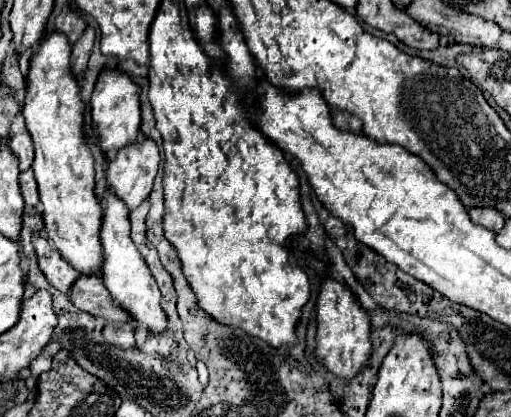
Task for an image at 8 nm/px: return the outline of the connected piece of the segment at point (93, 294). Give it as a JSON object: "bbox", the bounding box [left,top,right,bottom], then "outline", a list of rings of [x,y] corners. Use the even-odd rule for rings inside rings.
{"bbox":[68,276,128,322],"outline":[[[80,276],[72,284],[72,290],[68,292],[68,300],[76,308],[100,316],[108,322],[128,322],[128,314],[112,302],[112,296],[108,294],[102,278]]]}

